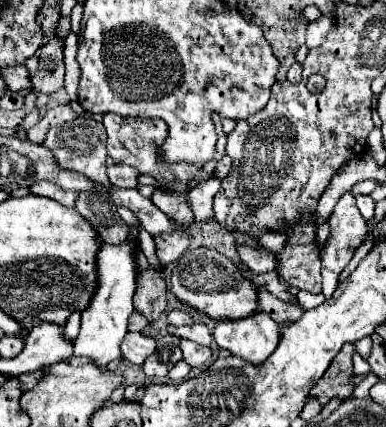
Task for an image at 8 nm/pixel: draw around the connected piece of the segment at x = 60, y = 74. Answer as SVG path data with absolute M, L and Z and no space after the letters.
M60 37L44 43L34 57L26 61L26 67L32 73L34 93L54 93L64 87L64 61L62 61L64 43Z

